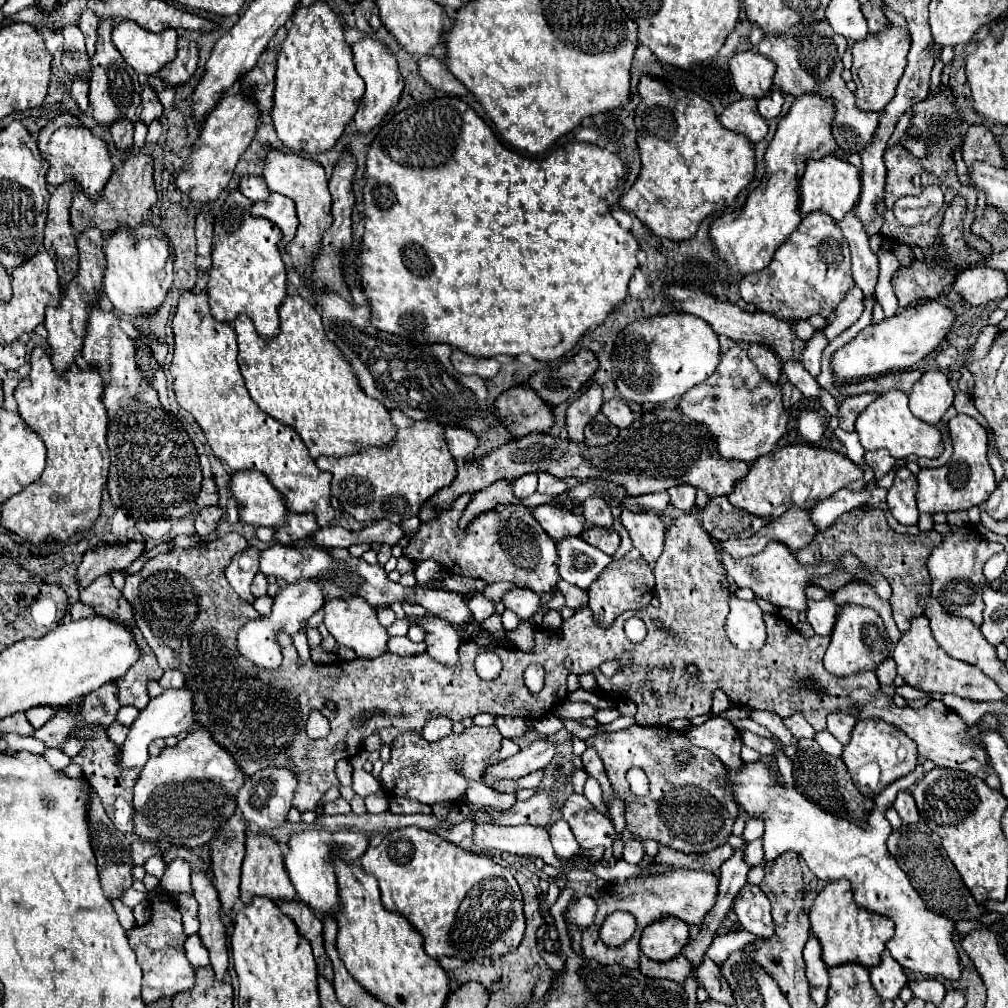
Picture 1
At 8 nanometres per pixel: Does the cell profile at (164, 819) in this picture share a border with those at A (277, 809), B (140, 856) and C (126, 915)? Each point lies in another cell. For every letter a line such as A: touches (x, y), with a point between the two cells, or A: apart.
A: touches (237, 793)
B: touches (148, 841)
C: apart

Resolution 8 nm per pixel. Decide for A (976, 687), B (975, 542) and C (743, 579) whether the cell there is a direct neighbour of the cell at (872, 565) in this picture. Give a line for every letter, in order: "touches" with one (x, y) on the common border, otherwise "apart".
A: touches (910, 620)
B: touches (926, 564)
C: touches (815, 566)

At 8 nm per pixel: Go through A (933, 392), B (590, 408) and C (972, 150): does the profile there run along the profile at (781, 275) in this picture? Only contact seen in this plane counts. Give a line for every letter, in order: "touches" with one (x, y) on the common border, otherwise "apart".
A: apart
B: apart
C: apart

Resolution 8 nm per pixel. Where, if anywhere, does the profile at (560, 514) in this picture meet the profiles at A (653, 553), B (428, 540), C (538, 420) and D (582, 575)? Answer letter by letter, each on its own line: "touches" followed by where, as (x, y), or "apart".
A: apart
B: touches (542, 527)
C: apart
D: touches (568, 535)

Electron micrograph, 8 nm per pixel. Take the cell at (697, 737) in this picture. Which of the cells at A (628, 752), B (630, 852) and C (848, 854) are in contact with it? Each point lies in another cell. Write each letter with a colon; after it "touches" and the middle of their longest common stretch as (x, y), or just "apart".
A: touches (706, 749)
B: apart
C: touches (734, 770)

